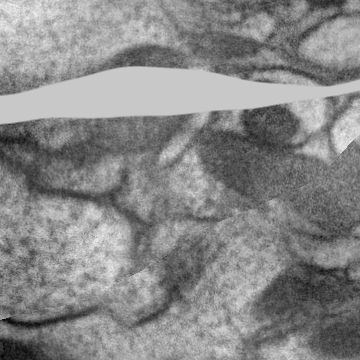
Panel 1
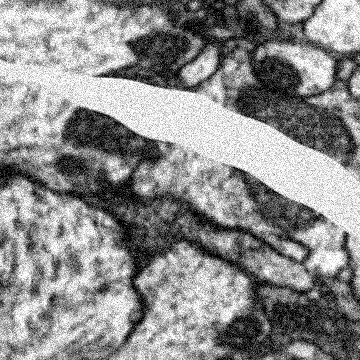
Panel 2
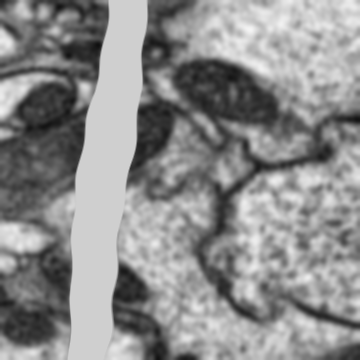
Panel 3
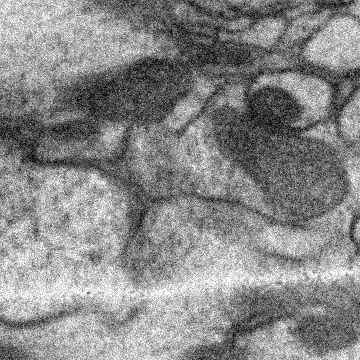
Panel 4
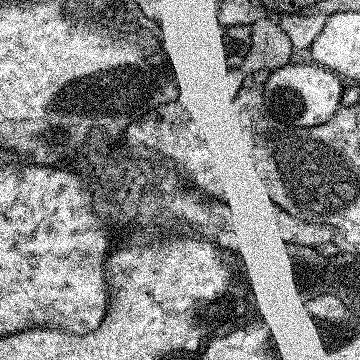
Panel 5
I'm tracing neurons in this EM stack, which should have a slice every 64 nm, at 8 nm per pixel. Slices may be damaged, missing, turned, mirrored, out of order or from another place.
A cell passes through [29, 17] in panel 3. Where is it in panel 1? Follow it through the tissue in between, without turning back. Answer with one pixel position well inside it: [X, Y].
[297, 10]

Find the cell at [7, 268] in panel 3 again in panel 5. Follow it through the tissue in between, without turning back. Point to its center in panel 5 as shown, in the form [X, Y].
[336, 178]

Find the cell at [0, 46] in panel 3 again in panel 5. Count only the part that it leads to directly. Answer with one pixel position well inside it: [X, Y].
[349, 44]

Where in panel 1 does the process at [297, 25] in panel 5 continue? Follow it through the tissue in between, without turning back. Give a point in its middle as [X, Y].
[325, 11]

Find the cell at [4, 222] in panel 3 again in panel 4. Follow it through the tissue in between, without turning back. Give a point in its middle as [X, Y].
[271, 237]

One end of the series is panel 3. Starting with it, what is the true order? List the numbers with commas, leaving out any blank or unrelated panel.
3, 1, 4, 2, 5

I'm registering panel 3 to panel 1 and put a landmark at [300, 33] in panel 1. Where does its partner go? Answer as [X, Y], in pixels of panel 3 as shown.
[23, 34]

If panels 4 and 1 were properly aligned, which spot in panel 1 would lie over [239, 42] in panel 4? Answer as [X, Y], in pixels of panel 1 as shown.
[230, 35]

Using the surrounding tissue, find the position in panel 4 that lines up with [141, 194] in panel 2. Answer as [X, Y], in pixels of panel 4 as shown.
[136, 150]

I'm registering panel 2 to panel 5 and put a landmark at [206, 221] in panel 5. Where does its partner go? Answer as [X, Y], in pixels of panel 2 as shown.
[226, 247]

